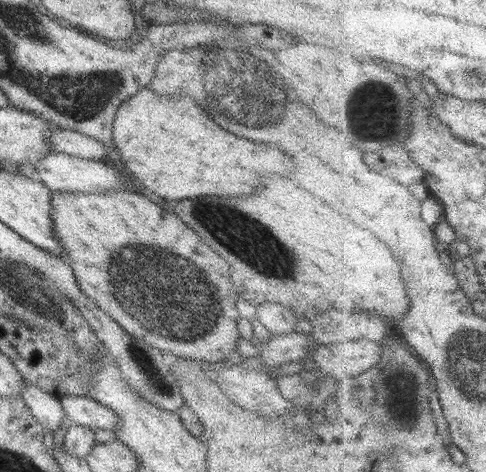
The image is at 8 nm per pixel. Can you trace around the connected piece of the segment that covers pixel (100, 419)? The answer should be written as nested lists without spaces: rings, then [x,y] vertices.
[[[63,394],[59,396],[61,408],[65,411],[65,420],[68,424],[75,424],[91,430],[113,430],[119,422],[119,417],[113,409],[109,409],[99,402],[85,396]]]

